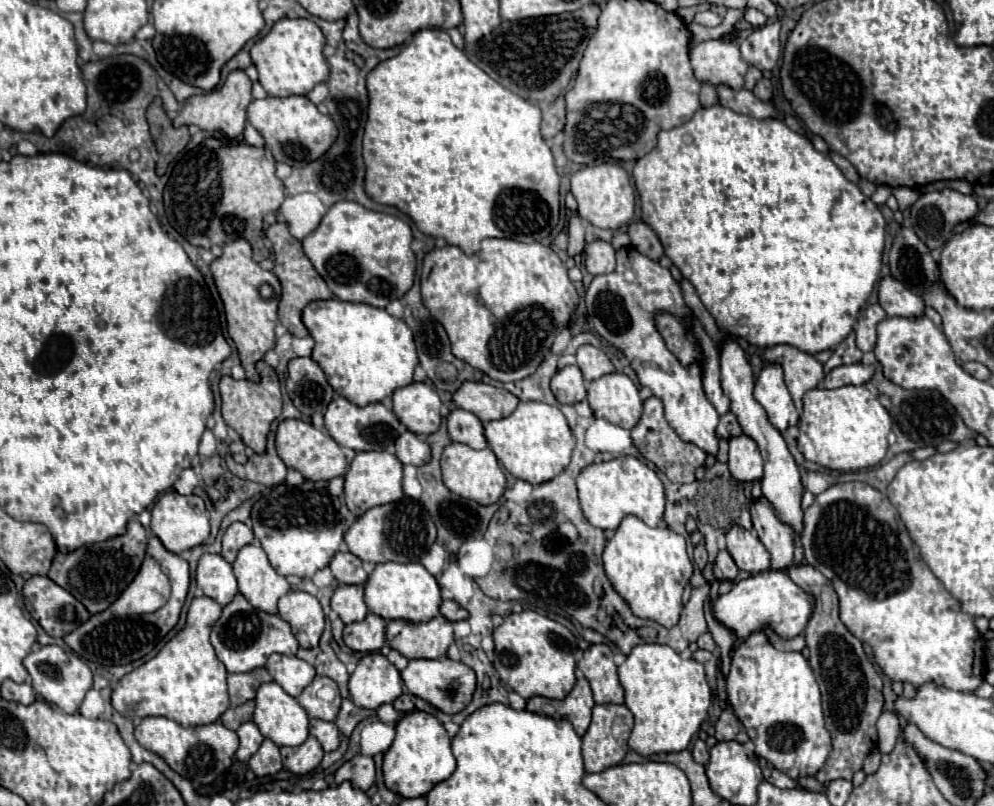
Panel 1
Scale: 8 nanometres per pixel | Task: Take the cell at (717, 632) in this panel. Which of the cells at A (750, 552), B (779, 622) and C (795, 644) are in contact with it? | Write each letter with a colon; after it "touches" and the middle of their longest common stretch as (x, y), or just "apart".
A: apart
B: touches (720, 623)
C: apart

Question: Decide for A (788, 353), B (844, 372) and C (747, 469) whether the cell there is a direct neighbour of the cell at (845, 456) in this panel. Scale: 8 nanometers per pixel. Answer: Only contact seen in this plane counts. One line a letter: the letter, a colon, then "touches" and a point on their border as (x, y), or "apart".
A: touches (802, 398)
B: touches (835, 387)
C: apart

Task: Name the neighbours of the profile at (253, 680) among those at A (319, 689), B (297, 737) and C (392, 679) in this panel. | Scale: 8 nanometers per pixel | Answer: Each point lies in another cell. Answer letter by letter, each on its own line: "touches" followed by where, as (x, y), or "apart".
A: apart
B: touches (258, 687)
C: apart

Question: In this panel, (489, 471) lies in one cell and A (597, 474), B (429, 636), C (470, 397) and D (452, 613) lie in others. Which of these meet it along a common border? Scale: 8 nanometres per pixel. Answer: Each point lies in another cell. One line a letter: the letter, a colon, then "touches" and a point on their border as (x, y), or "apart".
A: apart
B: apart
C: apart
D: apart

